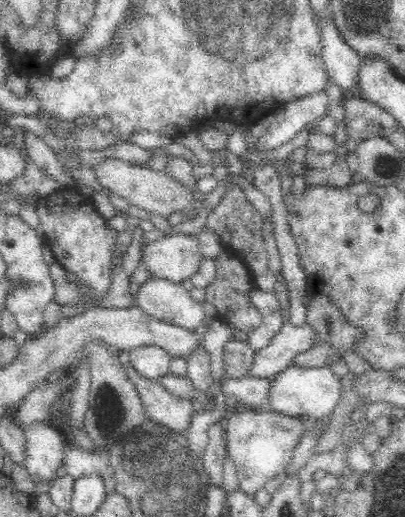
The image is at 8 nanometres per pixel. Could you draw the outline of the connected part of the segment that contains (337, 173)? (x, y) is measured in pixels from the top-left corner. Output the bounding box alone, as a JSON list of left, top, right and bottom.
[305,154,353,188]

